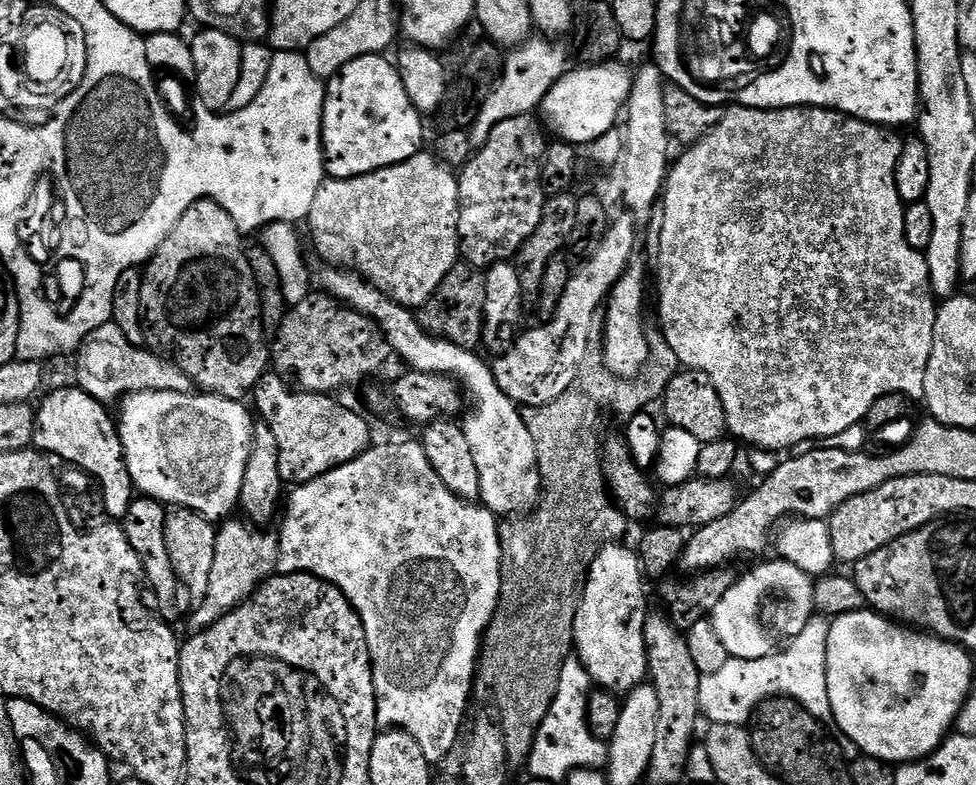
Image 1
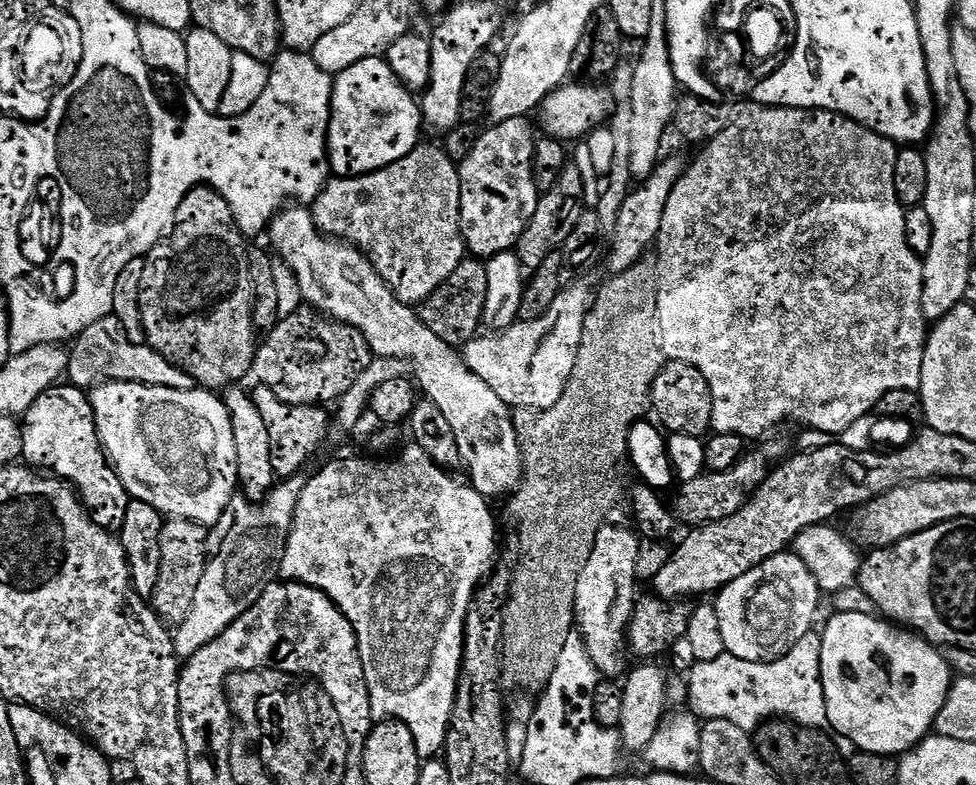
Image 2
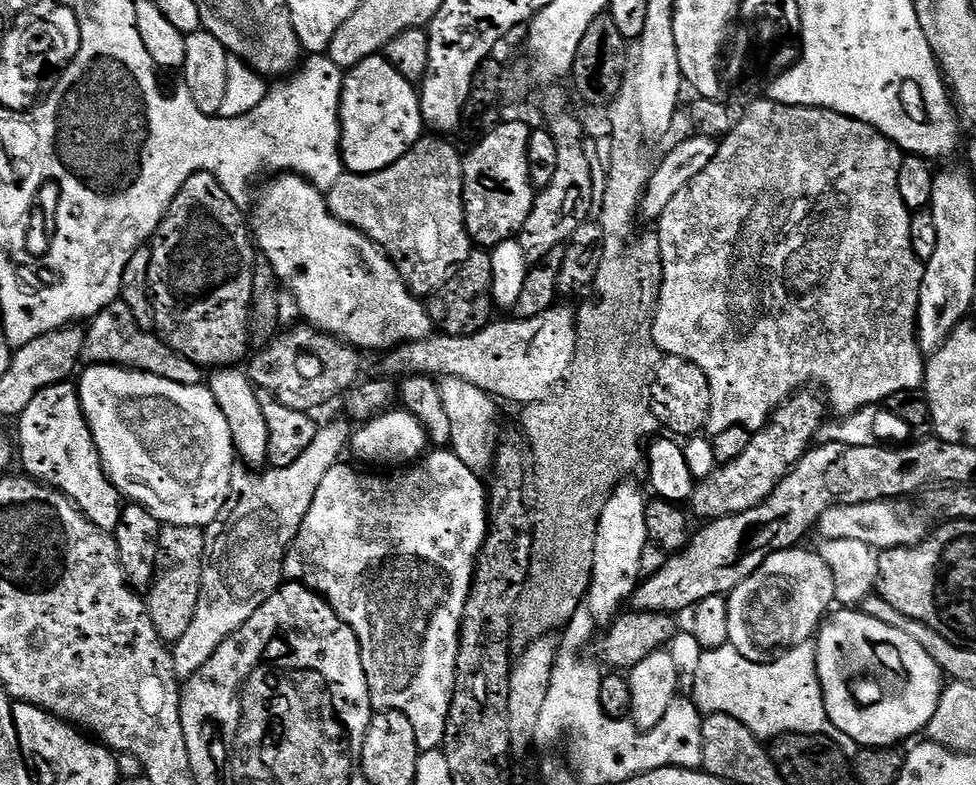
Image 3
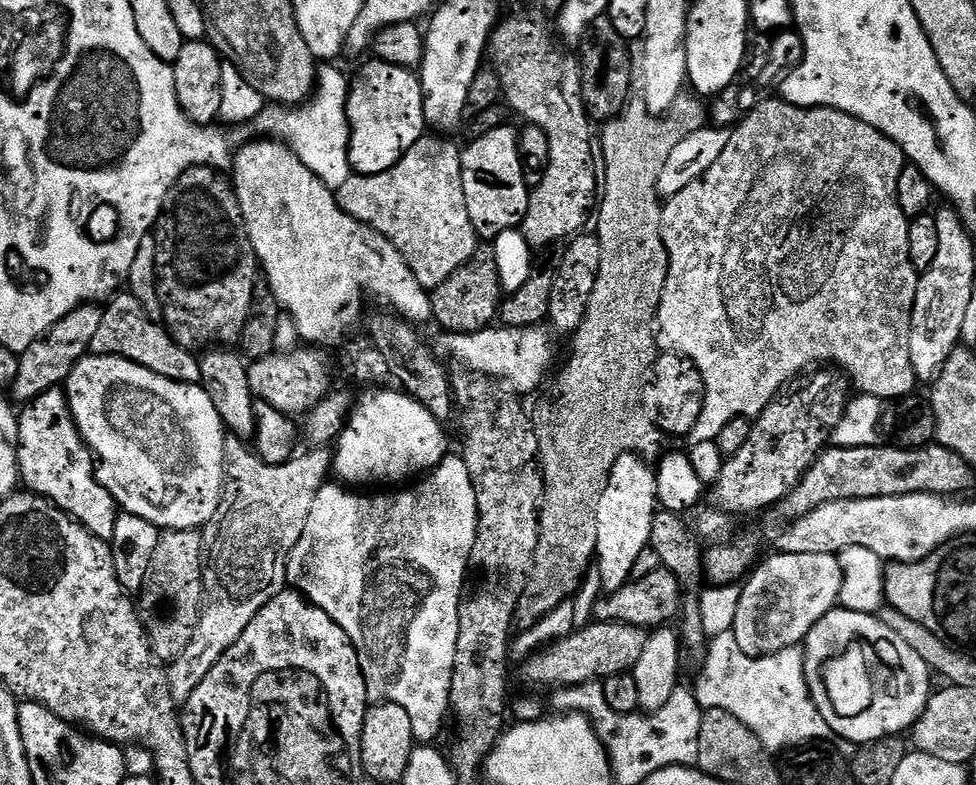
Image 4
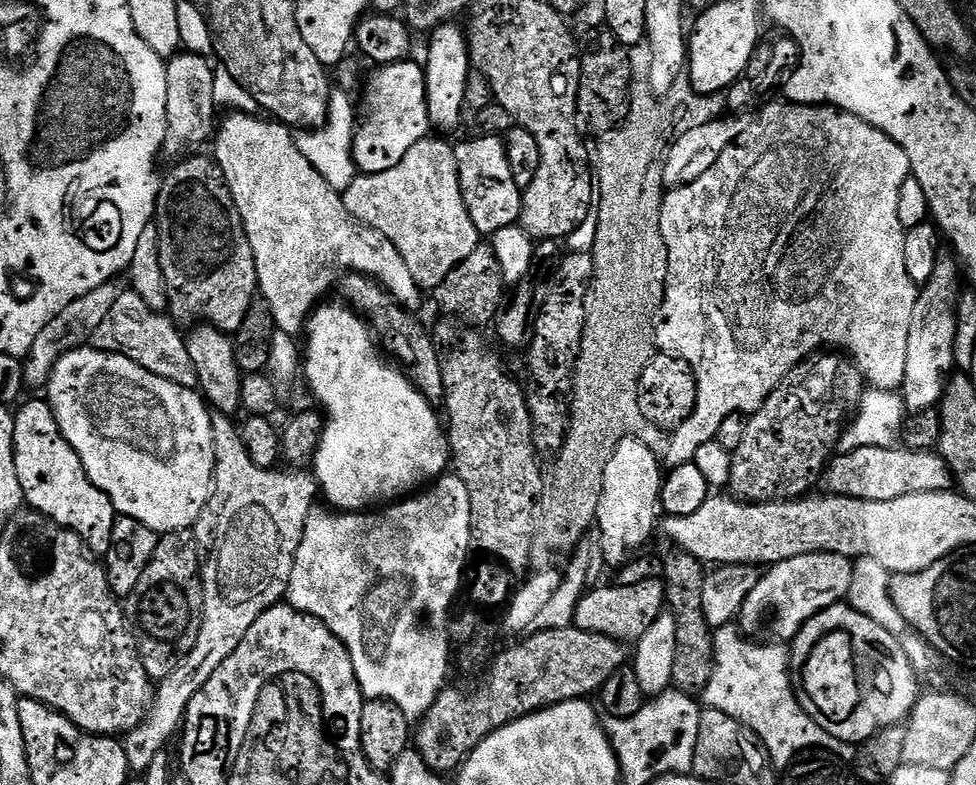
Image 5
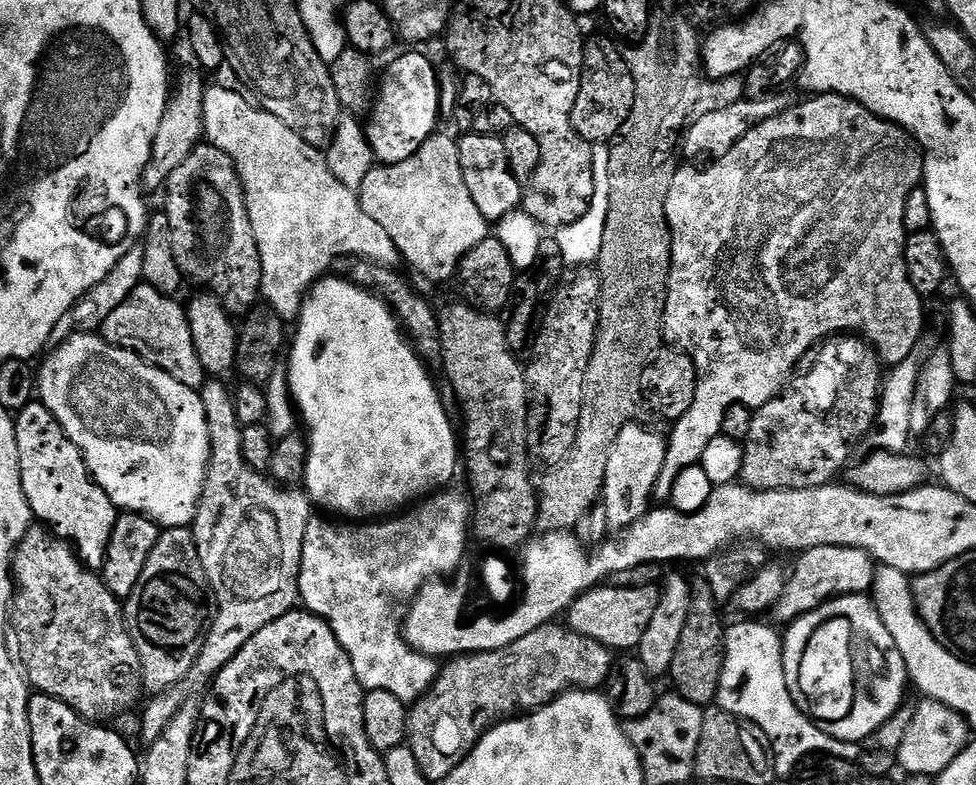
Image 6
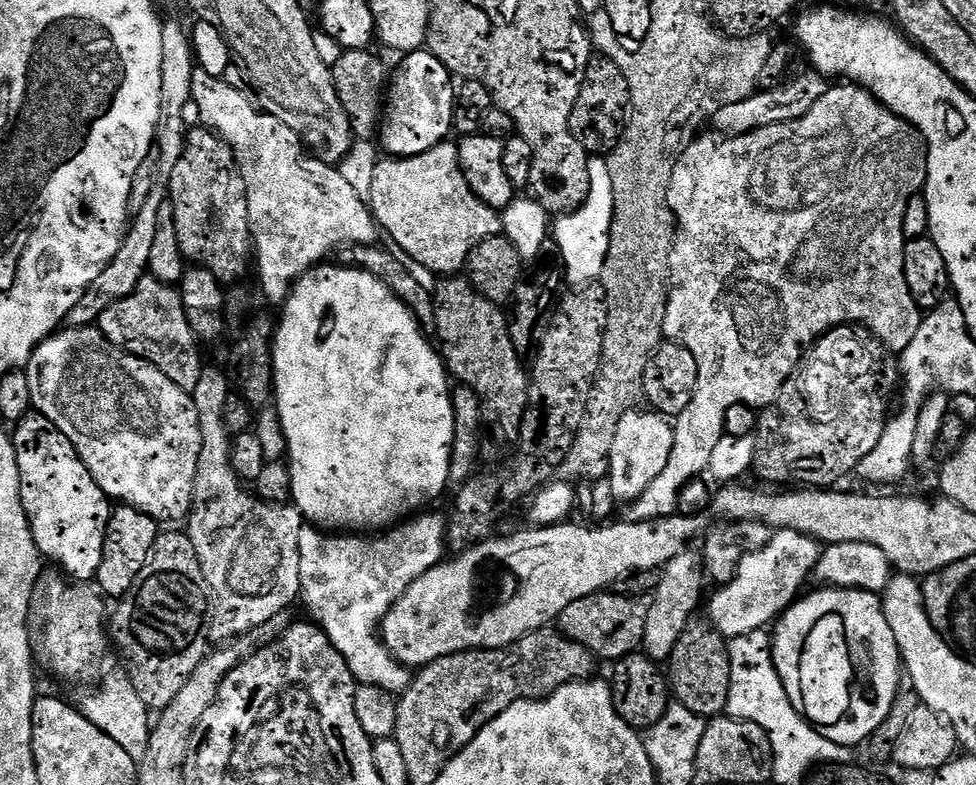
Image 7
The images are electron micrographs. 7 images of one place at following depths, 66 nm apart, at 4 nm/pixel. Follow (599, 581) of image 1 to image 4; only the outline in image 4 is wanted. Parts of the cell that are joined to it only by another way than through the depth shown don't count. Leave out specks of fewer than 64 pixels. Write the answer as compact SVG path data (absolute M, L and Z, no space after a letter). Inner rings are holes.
M627 452L610 470L606 490L598 501L598 546L594 557L595 571L602 578L605 593L617 592L632 579L634 561L650 547L650 530L658 511L656 473L643 455Z

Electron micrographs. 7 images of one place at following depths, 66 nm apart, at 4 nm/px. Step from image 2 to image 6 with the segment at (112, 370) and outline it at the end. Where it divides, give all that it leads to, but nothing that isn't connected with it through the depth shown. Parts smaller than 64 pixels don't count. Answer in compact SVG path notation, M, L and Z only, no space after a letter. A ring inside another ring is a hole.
M142 282L134 294L130 294L130 298L126 298L126 302L122 302L122 306L118 306L110 318L106 318L102 335L107 344L137 352L142 359L182 382L182 386L200 390L205 384L206 373L202 362L198 362L194 338L190 338L190 322L185 305L178 301Z

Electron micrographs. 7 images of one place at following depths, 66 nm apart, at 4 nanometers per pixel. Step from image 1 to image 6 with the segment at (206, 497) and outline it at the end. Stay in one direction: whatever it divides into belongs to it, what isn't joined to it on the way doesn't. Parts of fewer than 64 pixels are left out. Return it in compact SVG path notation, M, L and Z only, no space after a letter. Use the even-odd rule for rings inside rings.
M73 334L51 352L52 356L45 355L44 365L38 368L39 403L54 414L70 442L78 446L98 487L117 509L145 516L161 529L189 527L203 498L211 460L210 431L199 391L182 386L137 352L107 344L100 334Z

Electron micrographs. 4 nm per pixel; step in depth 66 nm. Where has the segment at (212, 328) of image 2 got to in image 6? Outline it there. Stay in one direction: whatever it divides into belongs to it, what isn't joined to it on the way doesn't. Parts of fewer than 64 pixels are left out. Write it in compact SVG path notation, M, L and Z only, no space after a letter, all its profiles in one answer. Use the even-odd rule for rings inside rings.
M201 142L190 158L170 174L167 192L162 211L168 215L174 262L178 262L180 273L215 292L233 317L251 312L262 296L262 258L258 254L258 242L254 242L244 187L235 162L218 150L218 146Z

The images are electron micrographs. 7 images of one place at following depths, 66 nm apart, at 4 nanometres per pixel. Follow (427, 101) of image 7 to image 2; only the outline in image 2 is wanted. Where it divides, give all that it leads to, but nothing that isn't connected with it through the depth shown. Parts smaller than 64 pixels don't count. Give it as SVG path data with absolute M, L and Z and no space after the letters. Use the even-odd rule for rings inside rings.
M366 58L334 77L328 126L328 162L333 177L364 176L406 158L421 143L420 132L421 105L398 82L387 59Z

